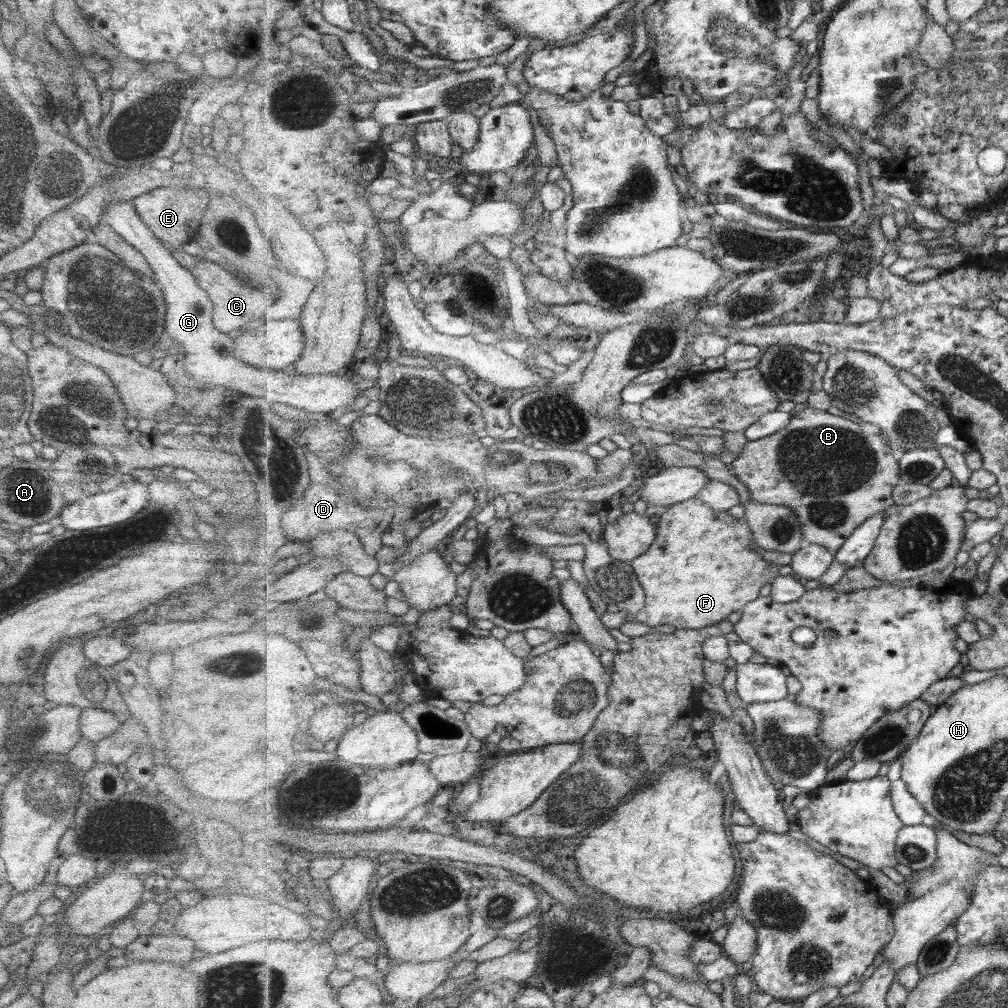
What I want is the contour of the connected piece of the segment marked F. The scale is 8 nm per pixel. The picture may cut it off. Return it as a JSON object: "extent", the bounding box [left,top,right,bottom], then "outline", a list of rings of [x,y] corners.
{"extent":[631,498,779,630],"outline":[[[692,498],[668,506],[658,524],[655,542],[631,566],[646,591],[646,606],[634,620],[651,629],[670,625],[677,629],[700,630],[727,621],[733,612],[742,611],[747,604],[761,597],[761,588],[779,576],[779,565],[769,563],[751,549],[753,532],[747,519],[735,519],[727,512],[717,512],[702,500]]]}

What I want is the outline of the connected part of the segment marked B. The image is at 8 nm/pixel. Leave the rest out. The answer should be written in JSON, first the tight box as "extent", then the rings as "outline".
{"extent":[731,407,902,552],"outline":[[[807,407],[793,411],[791,424],[771,436],[749,441],[731,463],[735,474],[750,490],[750,500],[761,504],[788,506],[798,514],[805,543],[820,544],[834,552],[866,520],[893,507],[893,490],[902,481],[898,454],[878,434],[863,432],[861,425],[843,416]]]}

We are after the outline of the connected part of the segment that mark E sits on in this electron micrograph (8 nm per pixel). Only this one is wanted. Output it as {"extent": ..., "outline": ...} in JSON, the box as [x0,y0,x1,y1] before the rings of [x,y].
{"extent":[130,187,210,250],"outline":[[[170,187],[155,188],[130,200],[143,224],[164,244],[179,250],[193,240],[198,230],[199,218],[208,207],[210,193],[205,190],[175,190]]]}

